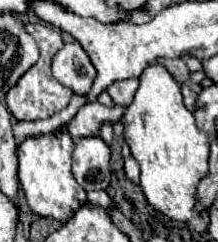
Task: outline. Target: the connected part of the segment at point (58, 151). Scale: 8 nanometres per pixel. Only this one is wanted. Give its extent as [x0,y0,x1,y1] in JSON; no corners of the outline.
[18,131,86,223]

